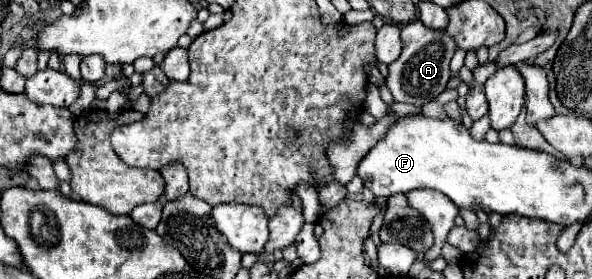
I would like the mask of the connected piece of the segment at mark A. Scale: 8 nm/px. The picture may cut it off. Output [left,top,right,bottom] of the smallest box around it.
[386,21,456,107]

